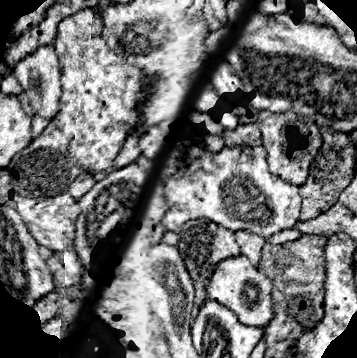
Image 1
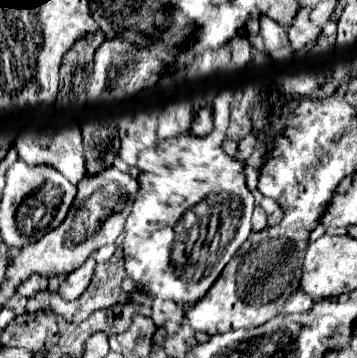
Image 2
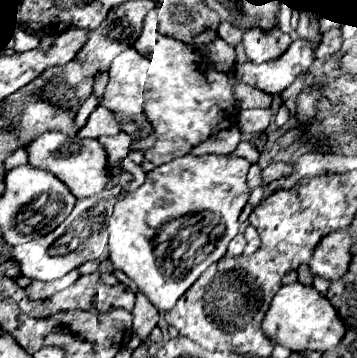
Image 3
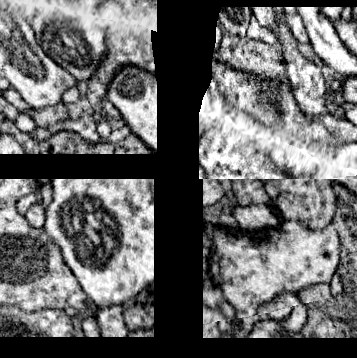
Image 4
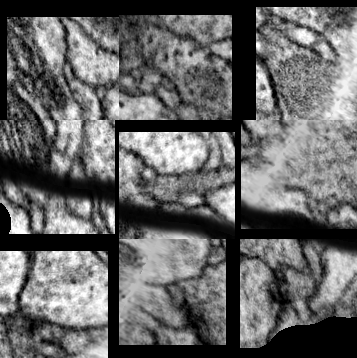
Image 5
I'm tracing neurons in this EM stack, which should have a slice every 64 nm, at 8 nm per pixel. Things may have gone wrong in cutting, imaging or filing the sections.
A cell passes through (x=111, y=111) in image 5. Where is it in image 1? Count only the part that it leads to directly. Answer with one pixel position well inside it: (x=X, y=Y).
(x=236, y=188)

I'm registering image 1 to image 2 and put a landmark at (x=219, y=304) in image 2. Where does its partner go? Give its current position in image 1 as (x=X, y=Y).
(x=50, y=215)

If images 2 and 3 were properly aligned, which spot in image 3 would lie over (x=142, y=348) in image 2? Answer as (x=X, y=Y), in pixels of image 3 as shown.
(x=113, y=334)

